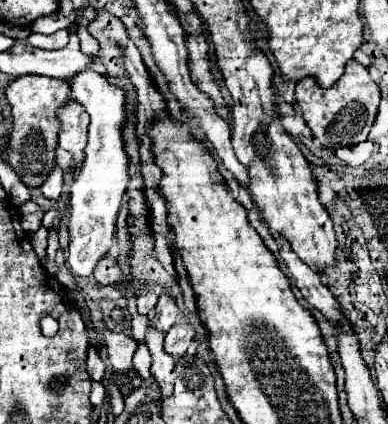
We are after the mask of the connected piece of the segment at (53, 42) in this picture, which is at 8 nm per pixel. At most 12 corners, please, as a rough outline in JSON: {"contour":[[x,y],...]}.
{"contour":[[69,31],[31,33],[27,43],[39,49],[59,49],[69,43]]}

